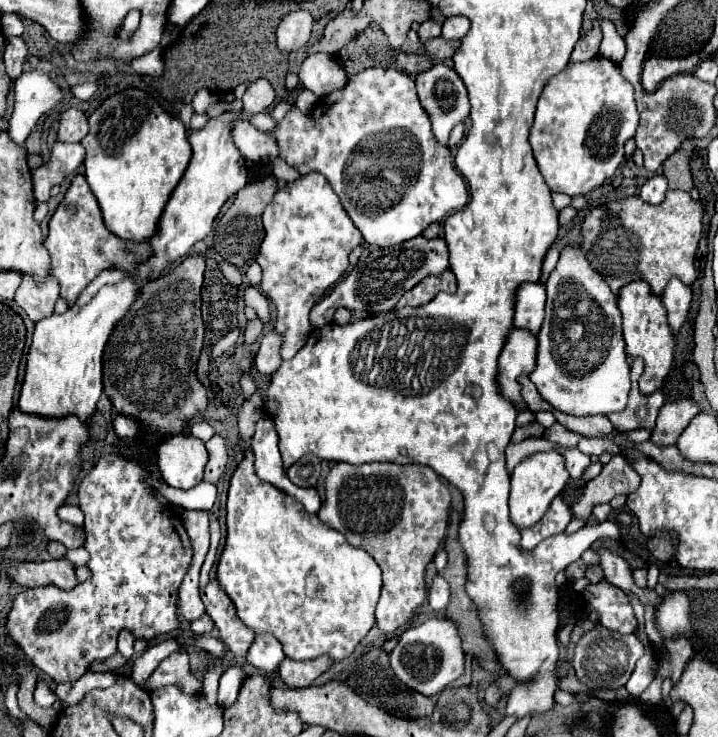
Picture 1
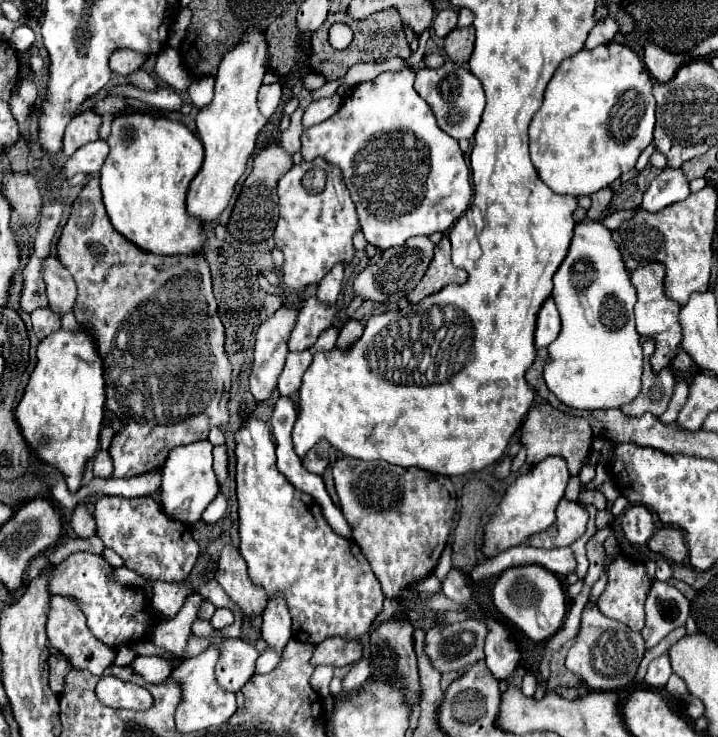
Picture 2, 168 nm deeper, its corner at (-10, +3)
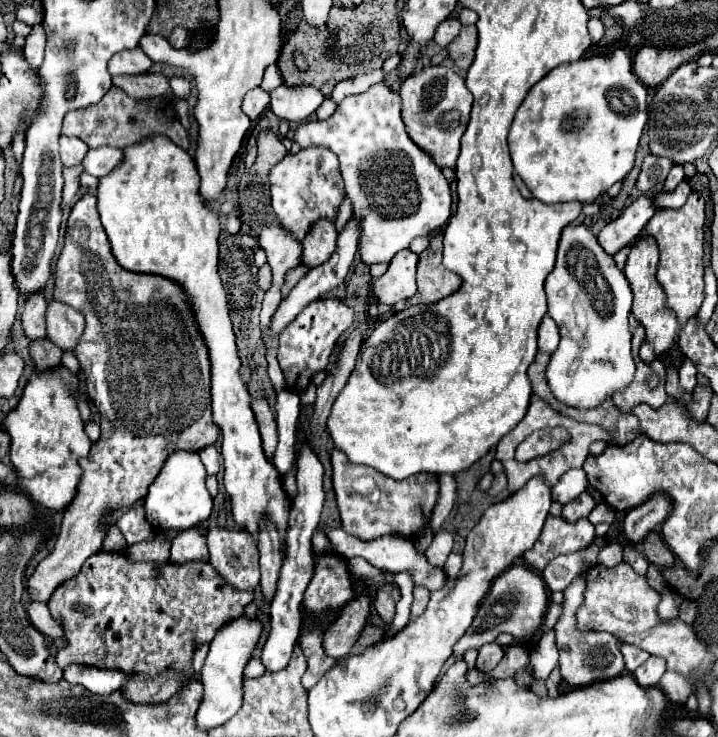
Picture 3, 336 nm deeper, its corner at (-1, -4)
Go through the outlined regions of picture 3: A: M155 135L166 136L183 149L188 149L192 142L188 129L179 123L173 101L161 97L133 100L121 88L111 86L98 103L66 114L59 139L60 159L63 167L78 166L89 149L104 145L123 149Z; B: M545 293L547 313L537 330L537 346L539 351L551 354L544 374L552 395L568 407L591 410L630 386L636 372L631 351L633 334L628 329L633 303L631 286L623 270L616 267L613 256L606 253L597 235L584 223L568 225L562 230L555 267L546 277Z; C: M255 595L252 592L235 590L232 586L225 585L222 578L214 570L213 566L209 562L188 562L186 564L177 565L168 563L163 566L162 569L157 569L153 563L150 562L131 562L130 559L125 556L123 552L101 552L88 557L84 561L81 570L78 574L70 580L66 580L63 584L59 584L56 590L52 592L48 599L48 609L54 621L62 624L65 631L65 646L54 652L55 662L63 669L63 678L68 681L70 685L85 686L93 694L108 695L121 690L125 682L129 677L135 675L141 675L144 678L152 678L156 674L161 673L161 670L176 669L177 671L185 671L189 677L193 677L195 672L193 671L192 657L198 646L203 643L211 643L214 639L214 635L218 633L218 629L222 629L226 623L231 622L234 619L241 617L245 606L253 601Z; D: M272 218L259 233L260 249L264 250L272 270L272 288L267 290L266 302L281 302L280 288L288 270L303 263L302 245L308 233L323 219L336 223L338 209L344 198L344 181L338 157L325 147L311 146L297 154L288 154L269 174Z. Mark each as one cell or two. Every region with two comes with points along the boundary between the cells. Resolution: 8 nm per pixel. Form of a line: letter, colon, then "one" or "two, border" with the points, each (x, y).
A: two, border (61, 135), (74, 135), (78, 137), (87, 145), (88, 149)
B: two, border (547, 312), (557, 326), (559, 335), (557, 348), (550, 353)
C: two, border (62, 668), (73, 663), (102, 668), (117, 668), (128, 677)
D: two, border (272, 217), (286, 232), (301, 245)

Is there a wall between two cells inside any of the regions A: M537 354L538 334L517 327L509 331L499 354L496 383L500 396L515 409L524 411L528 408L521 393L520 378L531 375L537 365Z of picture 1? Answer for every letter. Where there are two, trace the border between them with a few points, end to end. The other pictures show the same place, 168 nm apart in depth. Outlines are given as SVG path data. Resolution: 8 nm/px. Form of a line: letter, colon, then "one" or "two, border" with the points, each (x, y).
A: one

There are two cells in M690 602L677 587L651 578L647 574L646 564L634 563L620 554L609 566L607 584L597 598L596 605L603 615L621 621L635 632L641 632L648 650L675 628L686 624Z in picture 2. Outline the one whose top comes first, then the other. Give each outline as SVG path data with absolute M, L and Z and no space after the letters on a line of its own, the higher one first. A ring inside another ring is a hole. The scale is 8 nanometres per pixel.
M620 554L609 566L607 584L605 590L597 598L596 605L599 606L603 615L621 621L631 630L639 633L645 627L644 607L653 582L654 578L647 574L646 564L634 563Z
M654 580L645 602L646 622L641 631L647 650L686 624L690 602L677 587Z

